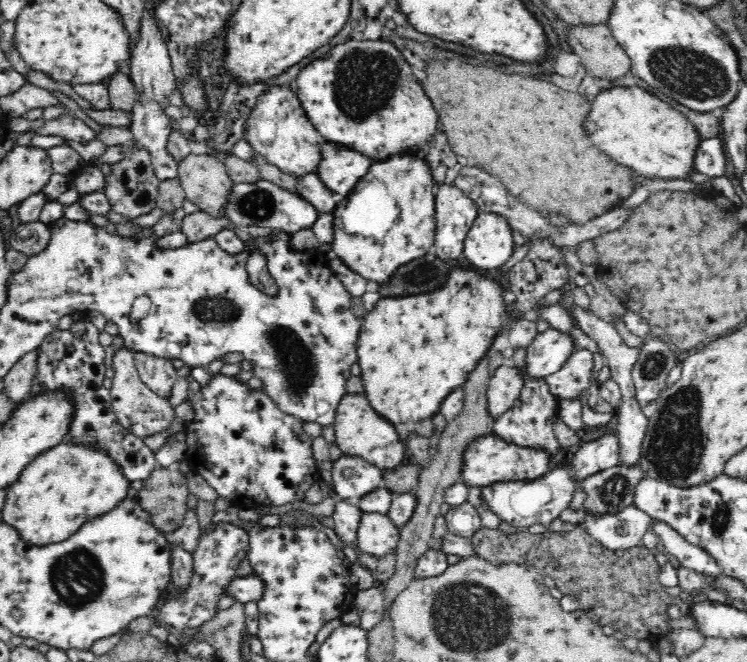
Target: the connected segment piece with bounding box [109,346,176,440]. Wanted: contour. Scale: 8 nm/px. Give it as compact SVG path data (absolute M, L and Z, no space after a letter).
M126 346L116 351L112 366L114 377L109 393L119 423L127 428L133 436L142 440L155 434L166 434L176 420L176 410L170 397L160 396L140 378L133 351L130 351Z

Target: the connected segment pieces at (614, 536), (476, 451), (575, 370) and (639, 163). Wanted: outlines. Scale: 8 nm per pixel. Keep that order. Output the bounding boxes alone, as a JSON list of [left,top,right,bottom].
[[582,504,652,551],[460,432,548,488],[545,348,593,399],[584,86,701,179]]

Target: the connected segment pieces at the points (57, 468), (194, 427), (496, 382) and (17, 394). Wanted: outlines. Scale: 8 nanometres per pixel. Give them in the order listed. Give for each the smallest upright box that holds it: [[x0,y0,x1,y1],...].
[[1,442,129,547],[185,374,321,509],[487,365,523,422],[3,348,38,402]]

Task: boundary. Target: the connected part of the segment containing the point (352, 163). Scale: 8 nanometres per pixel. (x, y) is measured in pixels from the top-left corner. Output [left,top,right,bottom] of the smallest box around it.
[317,143,372,198]

